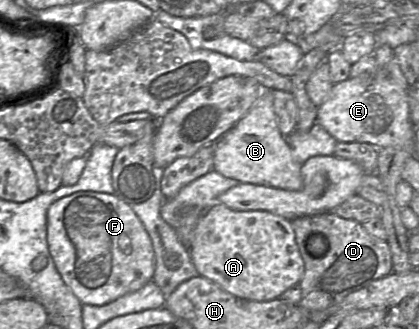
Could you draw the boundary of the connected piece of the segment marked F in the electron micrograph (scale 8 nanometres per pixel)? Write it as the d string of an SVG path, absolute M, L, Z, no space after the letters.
M80 191L53 202L47 210L46 238L58 273L82 305L110 303L153 279L151 239L131 206L114 194Z

